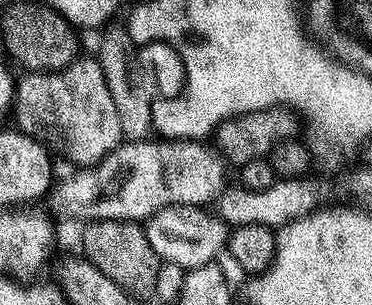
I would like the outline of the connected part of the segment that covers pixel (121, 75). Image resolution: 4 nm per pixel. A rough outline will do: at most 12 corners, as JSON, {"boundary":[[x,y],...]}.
{"boundary":[[124,24],[100,34],[95,56],[122,138],[154,132],[148,79]]}

